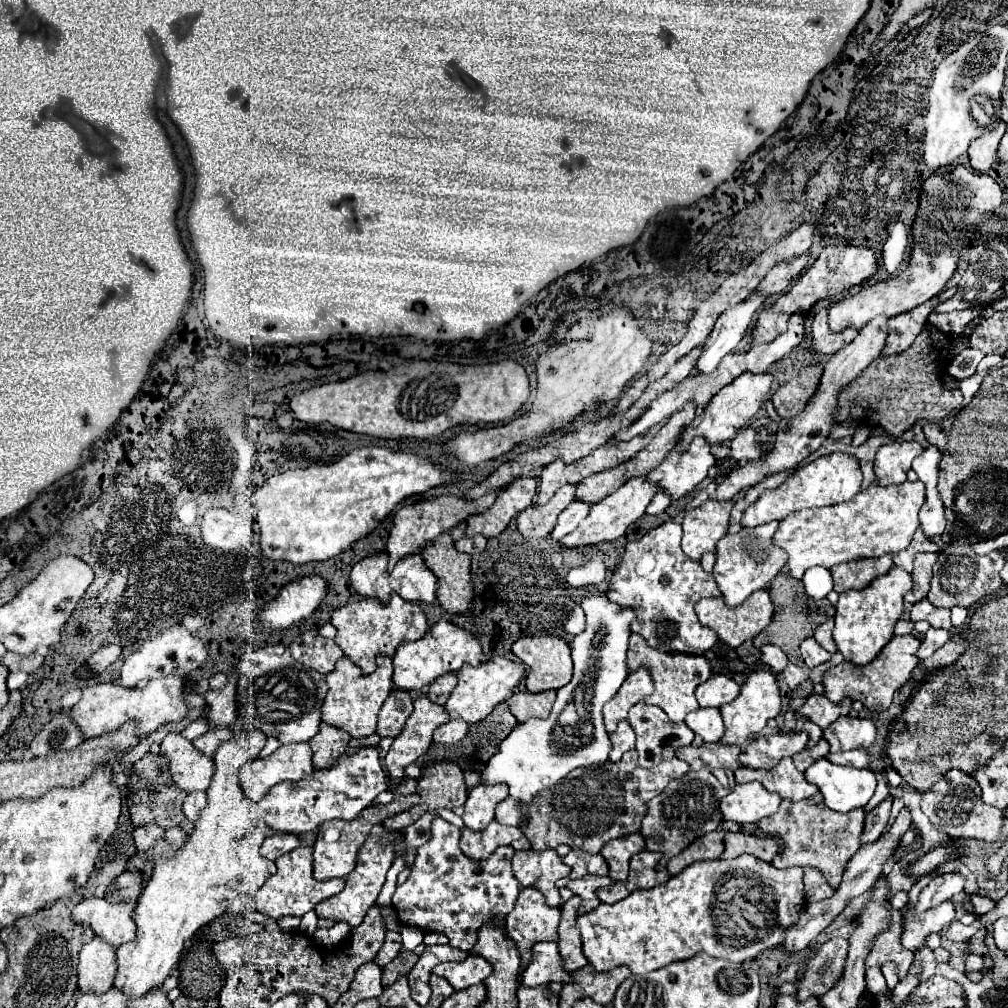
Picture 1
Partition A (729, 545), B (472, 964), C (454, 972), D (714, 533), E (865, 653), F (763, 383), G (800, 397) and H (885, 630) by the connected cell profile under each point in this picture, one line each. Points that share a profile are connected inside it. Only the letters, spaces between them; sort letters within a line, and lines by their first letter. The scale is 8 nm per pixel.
A
B C
D
E H
F
G

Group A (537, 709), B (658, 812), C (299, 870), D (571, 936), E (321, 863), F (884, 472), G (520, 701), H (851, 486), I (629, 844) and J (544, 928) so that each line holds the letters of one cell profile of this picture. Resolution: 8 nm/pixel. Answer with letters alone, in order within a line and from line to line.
A G
B
C
D
E
F
H
I
J

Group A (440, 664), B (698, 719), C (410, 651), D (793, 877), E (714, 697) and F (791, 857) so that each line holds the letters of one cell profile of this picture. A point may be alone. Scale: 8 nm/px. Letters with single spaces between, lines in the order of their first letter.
A C
B
D
E
F

